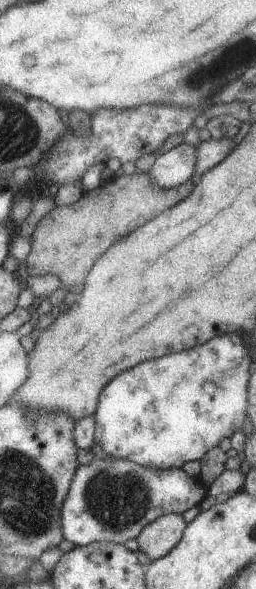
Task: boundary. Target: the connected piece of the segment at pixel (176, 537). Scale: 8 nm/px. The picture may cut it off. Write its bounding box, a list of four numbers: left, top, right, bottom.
[138,514,186,562]

